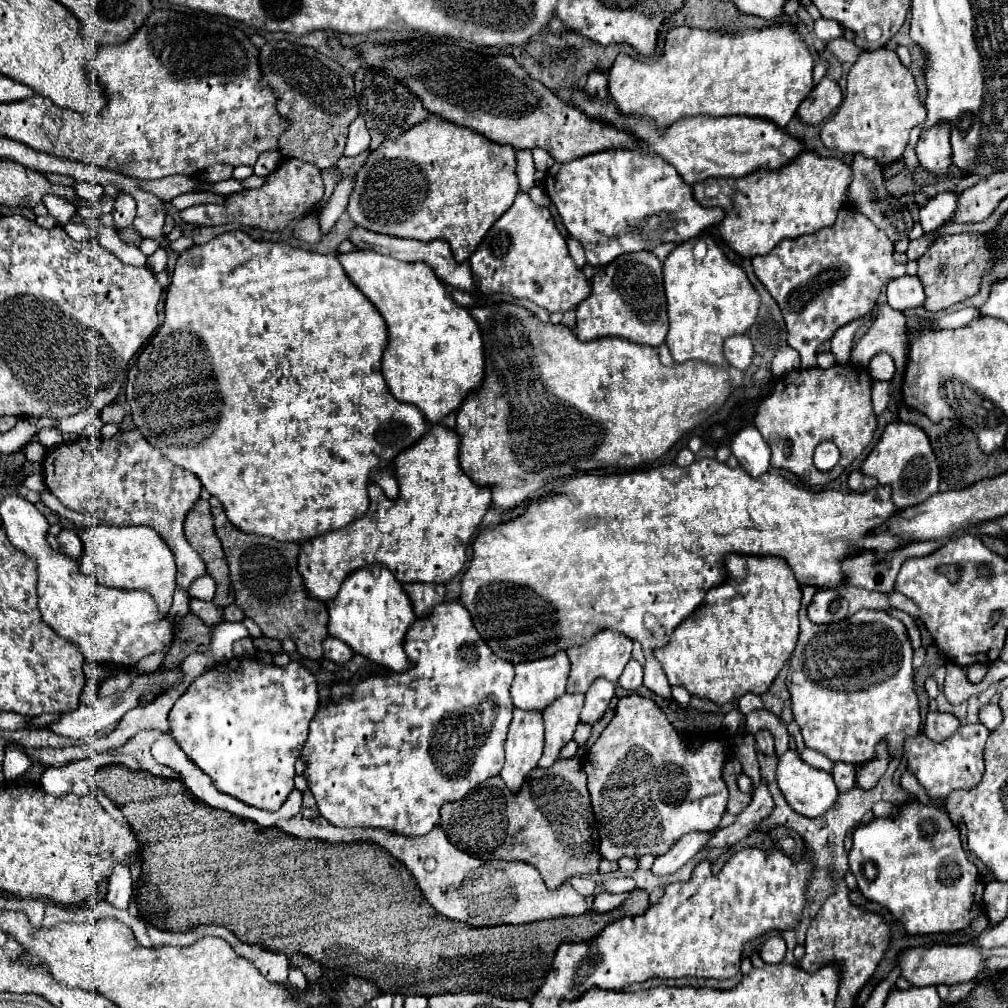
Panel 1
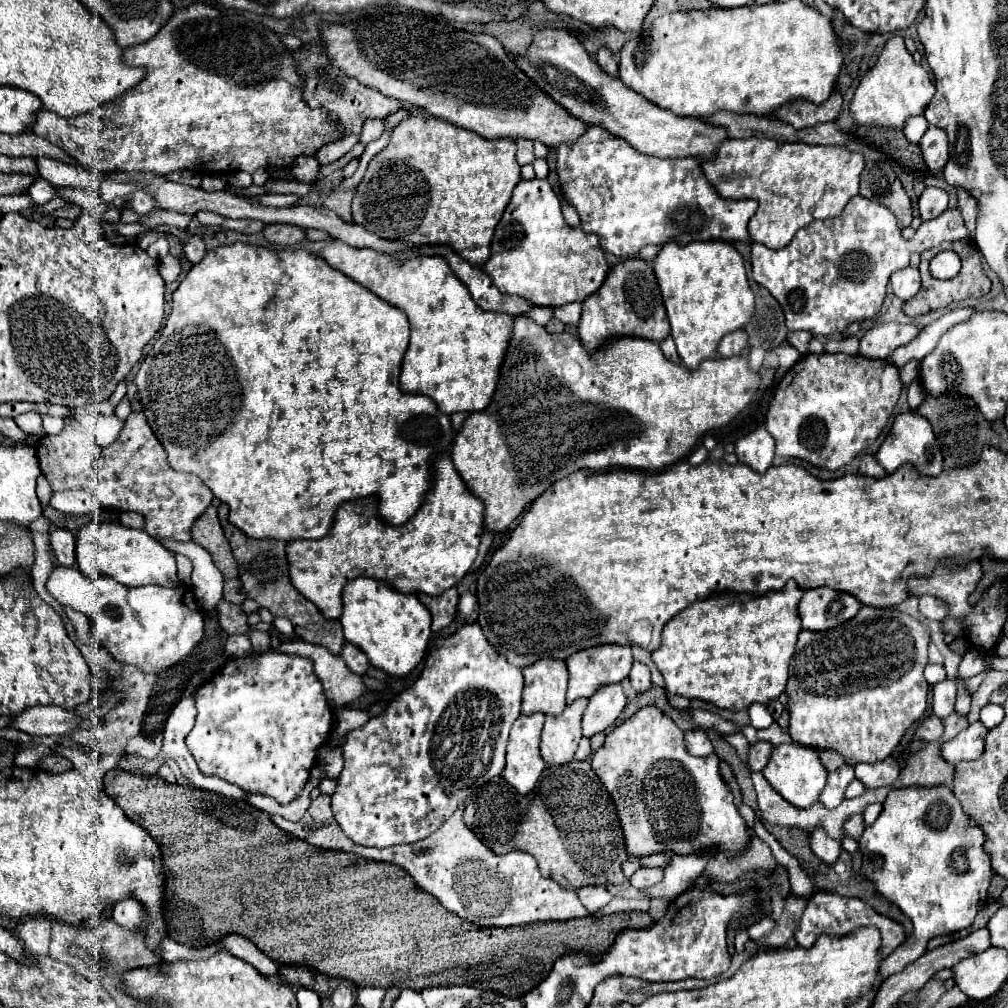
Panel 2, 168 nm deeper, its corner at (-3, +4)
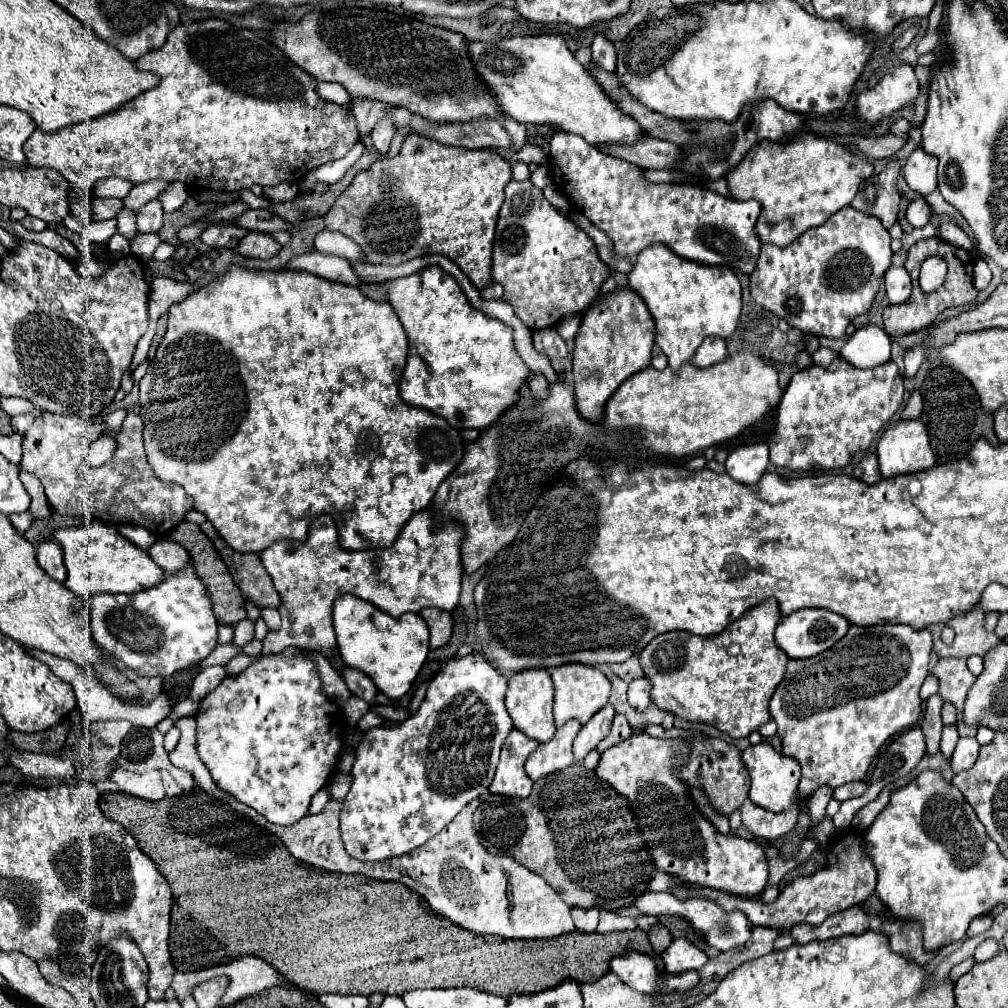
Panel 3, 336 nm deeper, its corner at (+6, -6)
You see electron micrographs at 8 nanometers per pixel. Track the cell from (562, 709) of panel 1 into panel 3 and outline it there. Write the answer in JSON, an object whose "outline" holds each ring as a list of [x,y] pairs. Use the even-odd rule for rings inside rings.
{"outline":[[[569,720],[565,726],[561,726],[555,732],[553,740],[539,744],[539,748],[527,758],[525,772],[533,782],[537,782],[539,778],[543,778],[551,772],[571,766],[571,762],[573,762],[571,744],[573,744],[573,738],[577,736],[579,728],[581,728],[581,724],[577,720]]]}

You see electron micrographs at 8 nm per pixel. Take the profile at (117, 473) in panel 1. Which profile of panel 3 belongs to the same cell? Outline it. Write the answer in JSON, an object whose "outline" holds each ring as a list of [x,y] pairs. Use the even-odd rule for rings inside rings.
{"outline":[[[43,412],[23,436],[23,458],[19,468],[37,476],[45,488],[49,506],[63,516],[85,516],[105,524],[133,524],[147,528],[157,538],[167,536],[177,528],[191,508],[185,490],[173,482],[161,482],[147,462],[143,450],[143,420],[137,414],[127,414],[115,434],[117,450],[103,466],[89,466],[85,456],[92,442],[105,434],[101,416],[61,416]]]}

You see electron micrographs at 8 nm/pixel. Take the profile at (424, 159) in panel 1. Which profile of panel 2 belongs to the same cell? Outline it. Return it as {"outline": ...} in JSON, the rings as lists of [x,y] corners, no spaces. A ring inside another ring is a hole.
{"outline":[[[416,110],[412,118],[406,118],[392,130],[388,146],[368,164],[352,200],[352,220],[380,238],[414,244],[448,244],[472,266],[482,266],[490,256],[494,228],[512,198],[516,182],[520,182],[520,166],[514,156],[516,142],[510,138],[486,140],[476,132],[468,132],[424,110]]]}

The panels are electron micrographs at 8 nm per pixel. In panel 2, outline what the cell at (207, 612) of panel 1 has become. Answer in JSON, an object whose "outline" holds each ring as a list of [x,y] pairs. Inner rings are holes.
{"outline":[[[220,600],[216,606],[216,614],[218,614],[218,622],[222,626],[224,632],[228,634],[244,634],[248,632],[248,622],[246,622],[246,614],[242,612],[240,606]]]}

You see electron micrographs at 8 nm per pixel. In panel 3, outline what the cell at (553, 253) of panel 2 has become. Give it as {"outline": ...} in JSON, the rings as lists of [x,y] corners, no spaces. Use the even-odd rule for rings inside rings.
{"outline":[[[511,180],[505,188],[505,202],[497,222],[491,272],[493,282],[505,288],[503,300],[515,308],[515,314],[531,330],[541,330],[591,304],[599,296],[609,266],[601,262],[595,242],[549,204],[543,190],[533,186],[531,180]]]}

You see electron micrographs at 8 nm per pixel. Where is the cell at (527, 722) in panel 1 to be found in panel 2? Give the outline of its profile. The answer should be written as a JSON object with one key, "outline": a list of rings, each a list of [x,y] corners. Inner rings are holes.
{"outline":[[[520,714],[510,730],[506,748],[506,768],[502,776],[520,794],[528,794],[534,788],[546,766],[538,748],[542,726],[544,714]]]}

